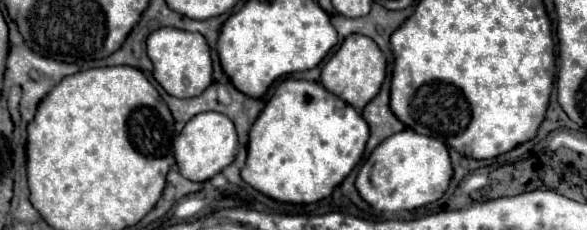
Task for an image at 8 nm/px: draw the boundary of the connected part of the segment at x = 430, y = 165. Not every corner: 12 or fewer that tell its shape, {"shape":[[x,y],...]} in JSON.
{"shape":[[403,130],[365,160],[357,190],[379,212],[443,196],[447,146]]}

